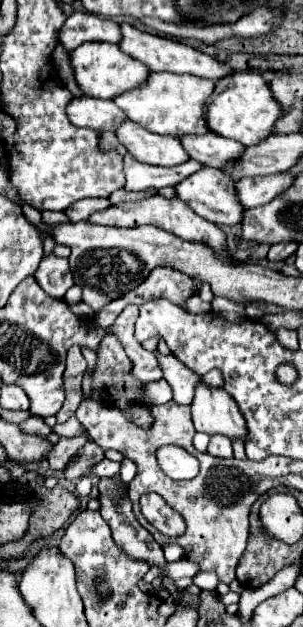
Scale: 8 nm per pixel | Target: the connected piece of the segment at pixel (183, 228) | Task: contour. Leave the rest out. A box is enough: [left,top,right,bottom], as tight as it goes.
[88,197,226,251]

